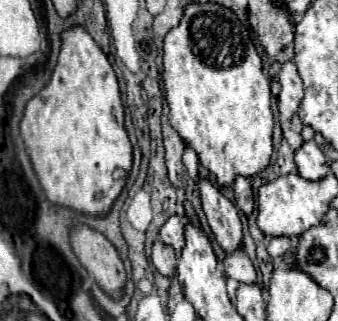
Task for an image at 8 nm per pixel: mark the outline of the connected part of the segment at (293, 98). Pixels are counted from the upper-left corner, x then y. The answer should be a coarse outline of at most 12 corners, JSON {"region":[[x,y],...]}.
{"region":[[292,59],[278,81],[280,121],[290,121],[302,101],[304,83]]}

